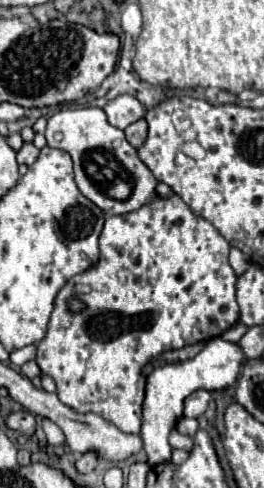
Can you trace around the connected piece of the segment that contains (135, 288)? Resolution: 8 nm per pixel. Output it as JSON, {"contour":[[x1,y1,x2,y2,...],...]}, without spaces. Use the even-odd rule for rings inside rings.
{"contour":[[156,197,152,203,142,205,142,209,126,213,126,215,116,215,116,217,108,217,104,223,104,229,100,233,100,259,96,265,92,265,90,269,74,275,66,287,58,293,56,297,56,305,54,311,50,315,50,323,48,323,48,331,44,335,44,339,38,343,36,349,36,363,42,369,44,375,50,375,56,383,56,393,58,399,68,405,70,409,74,409,76,413,96,413,102,415,106,421,114,423,120,431,124,433,140,433,140,425,142,425,142,403,144,403,144,389,146,389,146,377,142,375,142,367,148,365,152,359,156,359,158,355,172,351,172,349,182,349,184,345,194,345,194,343,202,343,214,337,220,337,224,331,228,331,232,325,238,323,238,303,236,303,236,273,228,263,228,251,230,245,226,243,226,239,222,239,222,235,218,235,218,229,206,221,204,217,198,217,190,211,190,207,178,197],[120,269,128,269,132,275,126,279,126,283,118,281,118,271],[72,283,88,283,92,285,92,291,88,295,80,295,78,299,86,305,82,311,74,313,70,311,70,299,72,299]]}

